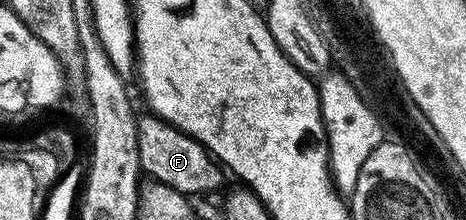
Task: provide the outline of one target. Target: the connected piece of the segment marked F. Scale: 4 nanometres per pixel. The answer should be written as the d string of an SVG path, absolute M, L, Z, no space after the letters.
M144 113L136 120L136 144L141 172L149 180L169 186L178 193L194 197L208 195L224 183L226 171L203 145L157 115Z

